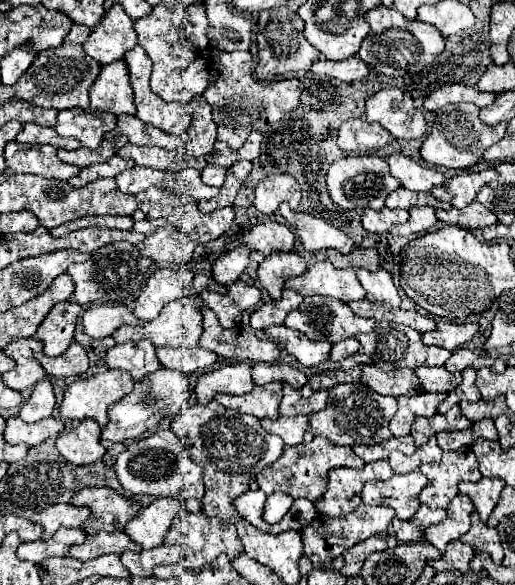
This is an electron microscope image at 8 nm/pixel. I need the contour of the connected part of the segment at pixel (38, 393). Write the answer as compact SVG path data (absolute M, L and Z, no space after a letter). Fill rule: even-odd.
M43 380L41 384L37 384L29 398L25 400L25 404L21 406L19 418L23 422L39 422L41 418L47 418L55 408L55 392L49 380Z

